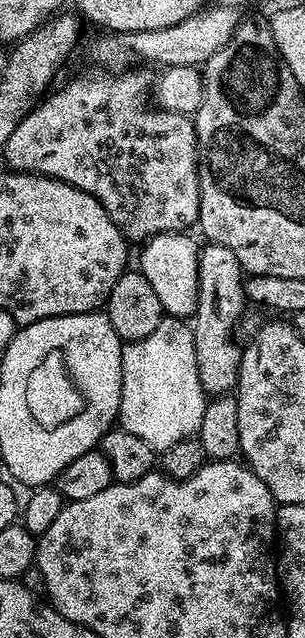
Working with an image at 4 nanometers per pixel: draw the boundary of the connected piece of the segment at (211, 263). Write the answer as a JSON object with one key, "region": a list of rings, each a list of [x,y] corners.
{"region":[[[212,242],[199,251],[199,299],[193,315],[197,372],[208,396],[227,396],[238,387],[239,362],[243,358],[241,346],[235,343],[234,326],[243,309],[249,306],[245,271],[237,256],[221,244]]]}

